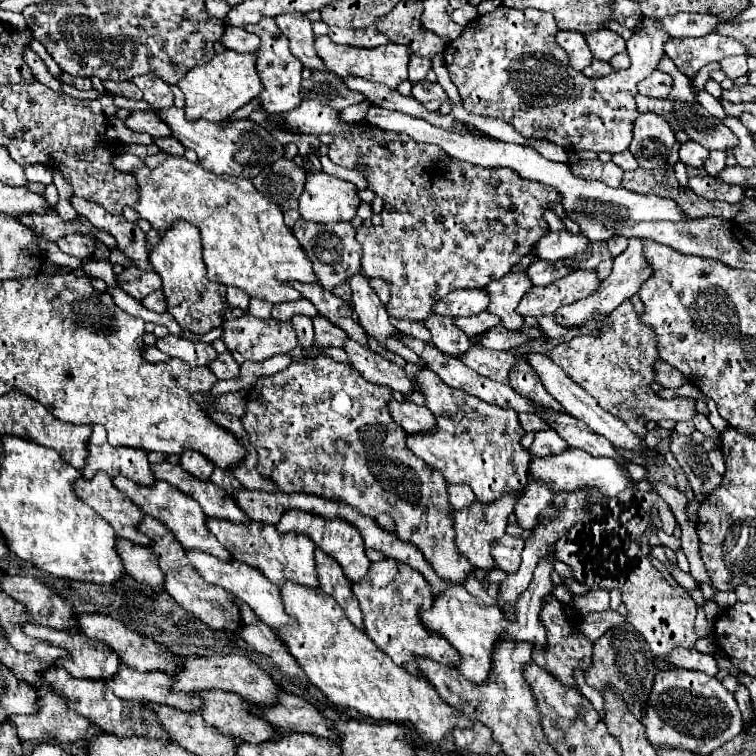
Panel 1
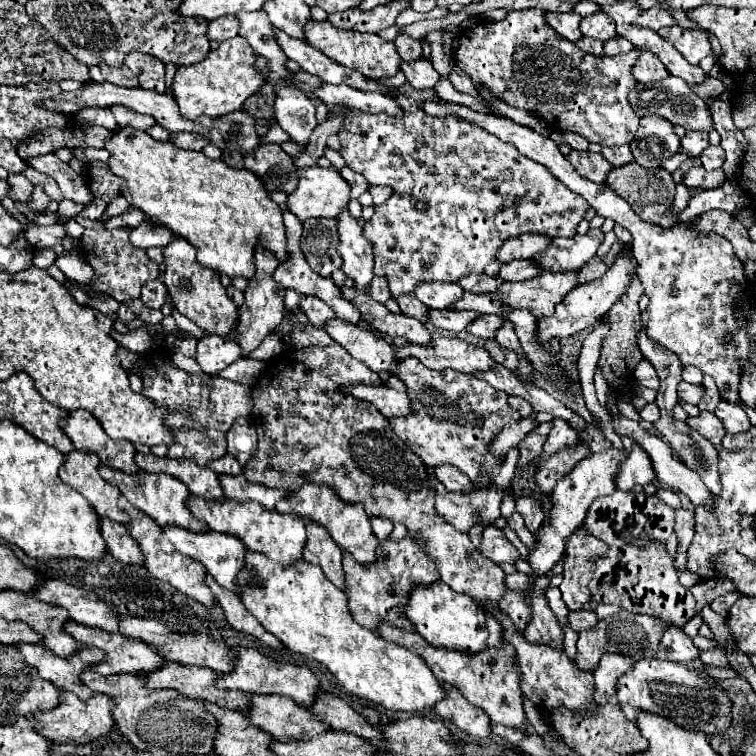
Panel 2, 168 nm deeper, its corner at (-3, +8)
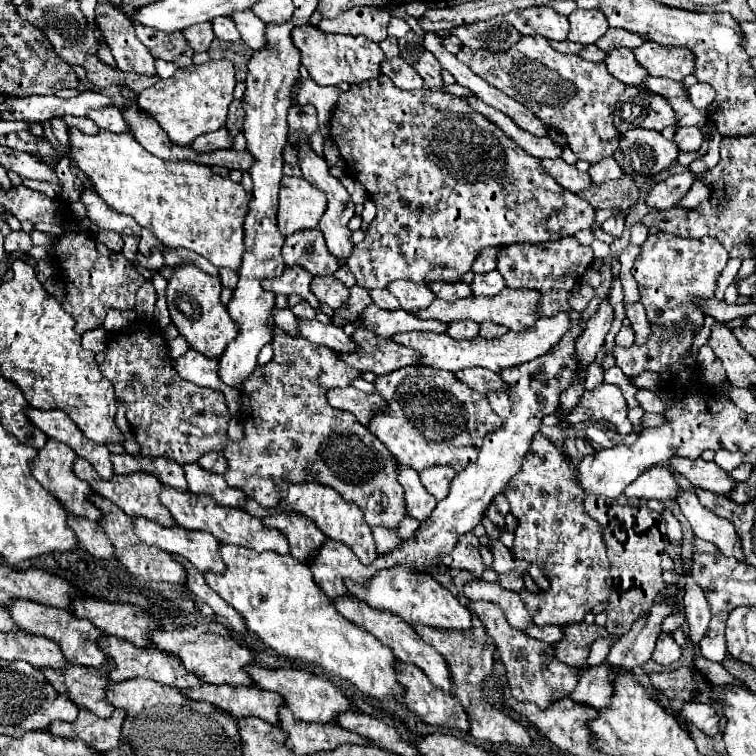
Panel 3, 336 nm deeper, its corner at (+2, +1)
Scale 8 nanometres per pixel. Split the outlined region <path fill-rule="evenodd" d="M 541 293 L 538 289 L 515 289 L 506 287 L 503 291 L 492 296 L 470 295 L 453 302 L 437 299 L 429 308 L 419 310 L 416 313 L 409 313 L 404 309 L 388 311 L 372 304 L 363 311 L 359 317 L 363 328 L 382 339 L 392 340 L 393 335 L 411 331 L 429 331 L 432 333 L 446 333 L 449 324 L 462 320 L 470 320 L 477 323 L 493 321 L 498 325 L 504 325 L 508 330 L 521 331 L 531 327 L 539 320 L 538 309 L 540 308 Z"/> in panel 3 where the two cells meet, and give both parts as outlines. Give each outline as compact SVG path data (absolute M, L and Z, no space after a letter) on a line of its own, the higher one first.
M506 287L503 291L492 296L470 295L453 302L437 299L429 308L416 312L420 319L434 319L451 324L453 322L470 320L477 323L493 321L498 325L504 325L508 330L521 331L531 327L539 320L538 309L540 308L541 293L538 289L515 289Z
M372 304L359 317L363 328L382 339L392 340L393 335L411 331L429 331L432 333L446 333L449 324L434 320L420 319L416 313L409 313L404 309L388 311Z

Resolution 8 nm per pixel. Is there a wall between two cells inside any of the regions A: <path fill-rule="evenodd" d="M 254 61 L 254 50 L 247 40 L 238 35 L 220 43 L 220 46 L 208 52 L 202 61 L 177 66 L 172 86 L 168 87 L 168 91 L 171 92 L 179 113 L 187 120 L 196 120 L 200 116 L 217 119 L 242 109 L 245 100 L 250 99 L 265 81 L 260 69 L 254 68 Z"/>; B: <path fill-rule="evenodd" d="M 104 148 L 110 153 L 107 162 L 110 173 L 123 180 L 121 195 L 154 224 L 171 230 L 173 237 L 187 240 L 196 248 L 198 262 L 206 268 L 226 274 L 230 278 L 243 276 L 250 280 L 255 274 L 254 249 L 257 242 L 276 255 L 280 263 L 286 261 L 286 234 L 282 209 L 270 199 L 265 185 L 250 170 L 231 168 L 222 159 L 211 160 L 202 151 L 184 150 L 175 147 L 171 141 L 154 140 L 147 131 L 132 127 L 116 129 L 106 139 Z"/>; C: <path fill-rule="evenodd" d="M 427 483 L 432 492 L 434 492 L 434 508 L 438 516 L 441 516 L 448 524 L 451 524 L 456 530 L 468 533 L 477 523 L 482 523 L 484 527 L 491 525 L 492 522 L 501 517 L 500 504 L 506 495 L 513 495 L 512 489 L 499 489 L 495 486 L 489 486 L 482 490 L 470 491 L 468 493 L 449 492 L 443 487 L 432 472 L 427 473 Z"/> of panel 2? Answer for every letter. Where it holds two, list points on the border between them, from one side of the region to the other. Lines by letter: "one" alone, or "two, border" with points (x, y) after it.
A: one
B: one
C: one

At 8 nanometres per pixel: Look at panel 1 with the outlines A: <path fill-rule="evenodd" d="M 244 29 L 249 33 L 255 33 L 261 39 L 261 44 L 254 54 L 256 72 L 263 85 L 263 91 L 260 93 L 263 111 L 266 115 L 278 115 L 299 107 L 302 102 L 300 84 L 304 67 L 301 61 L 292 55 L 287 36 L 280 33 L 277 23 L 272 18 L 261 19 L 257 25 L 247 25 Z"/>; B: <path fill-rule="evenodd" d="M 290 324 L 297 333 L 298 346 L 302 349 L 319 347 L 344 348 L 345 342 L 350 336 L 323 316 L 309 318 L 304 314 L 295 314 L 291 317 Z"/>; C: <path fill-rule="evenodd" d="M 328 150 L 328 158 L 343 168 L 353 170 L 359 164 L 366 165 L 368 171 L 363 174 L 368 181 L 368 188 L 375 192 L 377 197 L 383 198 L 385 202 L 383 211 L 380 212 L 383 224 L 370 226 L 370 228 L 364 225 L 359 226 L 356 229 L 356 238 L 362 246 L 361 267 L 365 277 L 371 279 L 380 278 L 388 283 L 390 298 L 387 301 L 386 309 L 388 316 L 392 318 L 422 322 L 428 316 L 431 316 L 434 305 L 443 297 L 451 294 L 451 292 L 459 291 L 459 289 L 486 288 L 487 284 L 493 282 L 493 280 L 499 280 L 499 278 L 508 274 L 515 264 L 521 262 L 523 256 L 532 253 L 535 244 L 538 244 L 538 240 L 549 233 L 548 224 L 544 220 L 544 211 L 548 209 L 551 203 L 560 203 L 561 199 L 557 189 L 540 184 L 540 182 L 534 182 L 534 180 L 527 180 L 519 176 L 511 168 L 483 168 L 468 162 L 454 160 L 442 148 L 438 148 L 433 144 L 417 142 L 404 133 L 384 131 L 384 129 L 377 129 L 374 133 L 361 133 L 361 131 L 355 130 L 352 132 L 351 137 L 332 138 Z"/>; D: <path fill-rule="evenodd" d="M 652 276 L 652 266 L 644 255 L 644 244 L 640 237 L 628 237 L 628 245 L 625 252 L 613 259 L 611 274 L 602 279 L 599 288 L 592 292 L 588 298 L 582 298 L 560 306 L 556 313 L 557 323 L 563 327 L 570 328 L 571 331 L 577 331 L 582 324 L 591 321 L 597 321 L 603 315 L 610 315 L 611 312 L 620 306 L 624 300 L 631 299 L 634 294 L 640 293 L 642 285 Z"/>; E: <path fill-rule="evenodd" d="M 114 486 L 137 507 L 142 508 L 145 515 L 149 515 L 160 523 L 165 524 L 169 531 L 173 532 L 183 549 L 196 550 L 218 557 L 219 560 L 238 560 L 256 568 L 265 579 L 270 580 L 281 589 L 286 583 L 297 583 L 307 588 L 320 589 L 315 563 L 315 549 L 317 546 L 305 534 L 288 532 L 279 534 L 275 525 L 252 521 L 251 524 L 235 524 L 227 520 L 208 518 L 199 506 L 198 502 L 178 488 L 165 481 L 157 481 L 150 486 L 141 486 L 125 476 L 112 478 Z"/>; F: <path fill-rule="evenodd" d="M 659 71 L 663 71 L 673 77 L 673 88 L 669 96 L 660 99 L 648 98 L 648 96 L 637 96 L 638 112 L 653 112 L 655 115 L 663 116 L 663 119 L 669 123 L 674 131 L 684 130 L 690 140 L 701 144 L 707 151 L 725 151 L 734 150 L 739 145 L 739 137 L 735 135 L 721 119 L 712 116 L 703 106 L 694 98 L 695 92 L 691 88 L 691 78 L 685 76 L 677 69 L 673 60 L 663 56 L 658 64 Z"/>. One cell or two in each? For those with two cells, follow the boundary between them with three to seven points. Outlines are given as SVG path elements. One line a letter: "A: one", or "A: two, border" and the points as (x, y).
A: one
B: two, border (312, 319), (314, 333), (314, 346)
C: one
D: one
E: two, border (208, 518), (206, 520), (206, 527), (234, 558)
F: one

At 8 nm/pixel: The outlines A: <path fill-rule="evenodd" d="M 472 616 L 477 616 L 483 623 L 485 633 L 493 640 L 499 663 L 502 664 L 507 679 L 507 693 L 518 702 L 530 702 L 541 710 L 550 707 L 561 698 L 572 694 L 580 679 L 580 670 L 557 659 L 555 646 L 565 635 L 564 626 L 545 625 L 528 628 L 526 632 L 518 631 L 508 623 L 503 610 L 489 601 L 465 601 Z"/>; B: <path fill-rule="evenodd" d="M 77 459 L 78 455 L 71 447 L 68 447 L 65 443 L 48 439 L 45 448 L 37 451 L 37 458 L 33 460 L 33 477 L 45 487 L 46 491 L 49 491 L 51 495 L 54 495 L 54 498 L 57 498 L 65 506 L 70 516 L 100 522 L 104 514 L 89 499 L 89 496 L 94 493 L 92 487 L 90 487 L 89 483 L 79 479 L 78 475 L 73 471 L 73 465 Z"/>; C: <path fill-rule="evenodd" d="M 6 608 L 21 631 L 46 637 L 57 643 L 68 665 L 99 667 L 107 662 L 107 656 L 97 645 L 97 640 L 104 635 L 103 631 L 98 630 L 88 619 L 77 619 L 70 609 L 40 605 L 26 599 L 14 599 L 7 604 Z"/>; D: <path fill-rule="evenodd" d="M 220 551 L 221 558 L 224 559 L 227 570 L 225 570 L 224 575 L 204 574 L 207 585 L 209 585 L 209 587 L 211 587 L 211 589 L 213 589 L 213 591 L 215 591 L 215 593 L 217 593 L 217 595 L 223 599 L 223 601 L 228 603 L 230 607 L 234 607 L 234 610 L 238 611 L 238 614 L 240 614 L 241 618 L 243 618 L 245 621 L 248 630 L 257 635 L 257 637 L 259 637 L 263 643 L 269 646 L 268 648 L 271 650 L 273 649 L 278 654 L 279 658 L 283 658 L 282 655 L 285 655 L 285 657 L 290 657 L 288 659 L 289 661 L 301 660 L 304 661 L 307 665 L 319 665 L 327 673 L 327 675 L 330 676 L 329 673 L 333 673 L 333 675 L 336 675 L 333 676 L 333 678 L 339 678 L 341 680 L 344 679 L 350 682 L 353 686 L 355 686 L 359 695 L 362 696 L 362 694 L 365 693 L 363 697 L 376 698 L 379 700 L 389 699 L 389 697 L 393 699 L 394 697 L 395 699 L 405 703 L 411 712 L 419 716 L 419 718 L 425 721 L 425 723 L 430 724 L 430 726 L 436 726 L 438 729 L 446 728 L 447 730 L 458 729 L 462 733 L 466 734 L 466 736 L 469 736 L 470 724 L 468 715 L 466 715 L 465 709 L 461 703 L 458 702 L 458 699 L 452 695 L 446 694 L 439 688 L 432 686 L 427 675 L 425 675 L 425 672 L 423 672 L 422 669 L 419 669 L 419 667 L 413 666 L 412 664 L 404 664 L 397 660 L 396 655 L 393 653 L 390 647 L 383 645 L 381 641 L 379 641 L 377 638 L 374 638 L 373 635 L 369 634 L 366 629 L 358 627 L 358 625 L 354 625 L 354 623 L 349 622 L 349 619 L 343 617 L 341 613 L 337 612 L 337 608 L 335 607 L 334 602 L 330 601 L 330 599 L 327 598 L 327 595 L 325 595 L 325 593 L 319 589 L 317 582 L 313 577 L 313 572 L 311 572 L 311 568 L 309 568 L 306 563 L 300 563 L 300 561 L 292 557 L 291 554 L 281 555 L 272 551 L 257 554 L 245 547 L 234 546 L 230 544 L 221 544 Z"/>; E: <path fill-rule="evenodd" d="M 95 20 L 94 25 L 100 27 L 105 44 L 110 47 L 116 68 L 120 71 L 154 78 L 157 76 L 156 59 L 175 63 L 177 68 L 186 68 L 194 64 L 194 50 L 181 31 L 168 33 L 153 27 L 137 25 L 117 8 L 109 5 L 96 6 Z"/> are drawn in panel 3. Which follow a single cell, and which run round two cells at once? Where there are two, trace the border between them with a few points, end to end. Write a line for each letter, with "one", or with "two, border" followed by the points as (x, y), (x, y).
A: two, border (525, 634), (551, 644), (554, 647)
B: one
C: one
D: two, border (399, 661), (397, 663), (397, 679), (407, 691), (401, 700)
E: two, border (135, 24), (133, 30), (136, 38), (155, 59)

